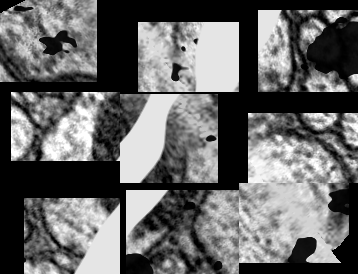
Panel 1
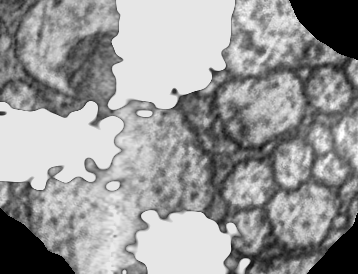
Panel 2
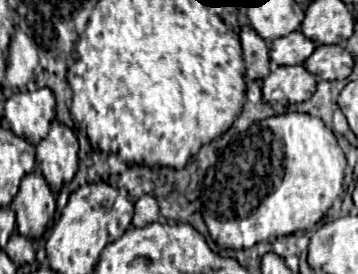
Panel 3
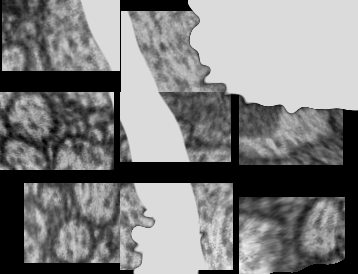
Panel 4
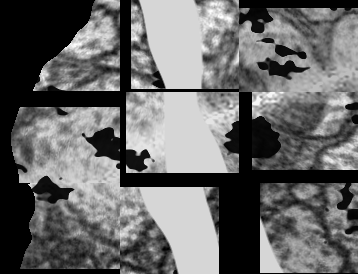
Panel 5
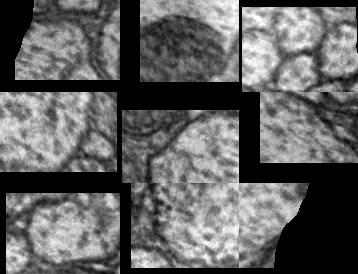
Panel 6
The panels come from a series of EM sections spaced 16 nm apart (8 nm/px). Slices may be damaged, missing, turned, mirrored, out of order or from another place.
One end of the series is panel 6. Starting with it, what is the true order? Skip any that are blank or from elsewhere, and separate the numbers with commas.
6, 3, 5, 2, 1, 4

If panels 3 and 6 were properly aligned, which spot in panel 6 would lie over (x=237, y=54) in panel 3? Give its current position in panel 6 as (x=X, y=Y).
(x=291, y=100)

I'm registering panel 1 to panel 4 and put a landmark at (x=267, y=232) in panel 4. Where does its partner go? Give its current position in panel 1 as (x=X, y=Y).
(x=27, y=69)

